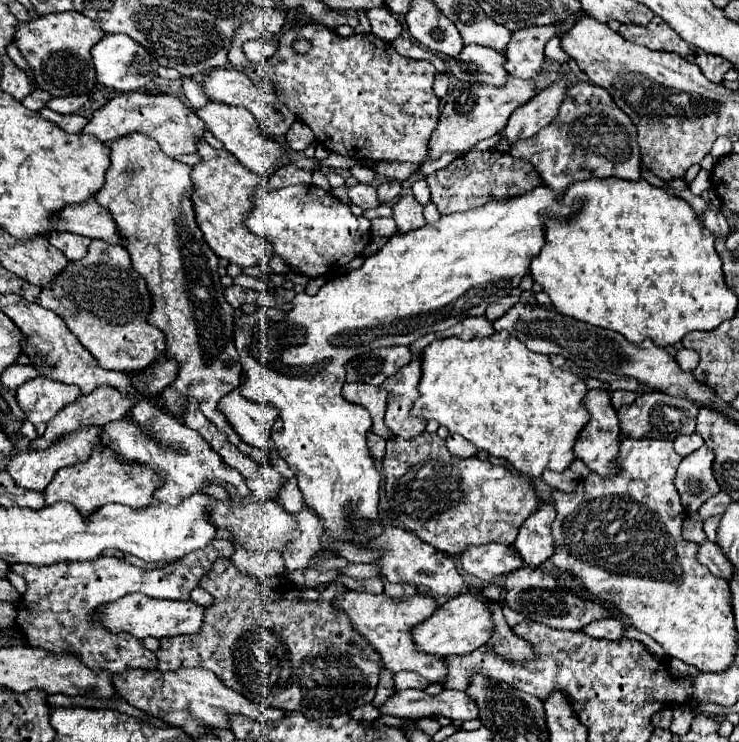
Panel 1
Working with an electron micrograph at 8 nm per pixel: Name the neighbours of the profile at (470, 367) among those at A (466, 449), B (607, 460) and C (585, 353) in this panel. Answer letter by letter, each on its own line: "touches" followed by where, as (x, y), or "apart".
A: touches (466, 439)
B: touches (585, 426)
C: touches (522, 342)

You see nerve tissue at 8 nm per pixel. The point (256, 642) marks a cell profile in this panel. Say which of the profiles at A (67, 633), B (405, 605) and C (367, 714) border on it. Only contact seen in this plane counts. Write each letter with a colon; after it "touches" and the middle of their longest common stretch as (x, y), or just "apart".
A: touches (211, 566)
B: touches (356, 629)
C: touches (360, 706)

